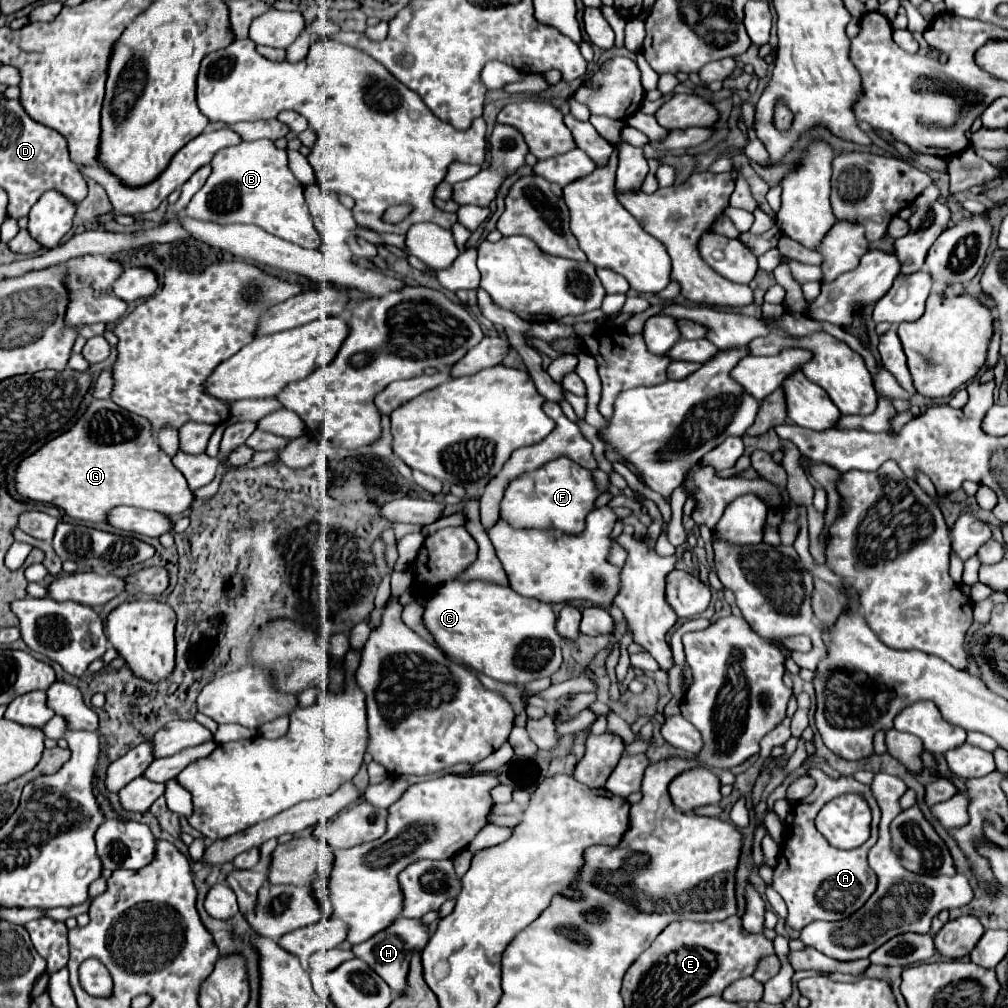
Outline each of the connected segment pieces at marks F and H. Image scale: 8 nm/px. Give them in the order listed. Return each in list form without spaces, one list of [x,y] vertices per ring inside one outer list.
[[[559,457],[509,483],[501,501],[501,517],[513,527],[541,527],[559,529],[563,533],[581,533],[585,528],[585,518],[595,508],[599,495],[589,470],[567,457]]]
[[[397,917],[397,921],[393,921],[385,931],[379,931],[365,943],[353,945],[351,951],[355,953],[355,957],[363,959],[395,993],[399,993],[405,987],[409,959],[413,957],[413,953],[423,951],[423,947],[427,945],[427,939],[429,939],[429,925],[425,925],[421,919]]]

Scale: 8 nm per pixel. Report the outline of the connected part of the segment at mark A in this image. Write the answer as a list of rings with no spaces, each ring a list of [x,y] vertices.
[[[815,767],[809,769],[807,773],[817,781],[817,785],[813,793],[801,801],[801,805],[793,805],[793,823],[785,825],[785,841],[781,847],[781,855],[777,859],[777,867],[773,869],[773,881],[771,881],[771,887],[787,903],[789,909],[787,923],[799,931],[817,919],[839,921],[849,917],[851,913],[855,913],[859,907],[865,905],[865,901],[871,897],[871,893],[877,887],[877,875],[867,865],[869,839],[857,849],[843,851],[831,847],[823,839],[823,835],[815,829],[813,823],[815,815],[827,803],[827,799],[839,797],[843,793],[859,793],[869,803],[869,785],[863,785],[853,777],[843,777],[843,775],[839,779],[833,779]]]

